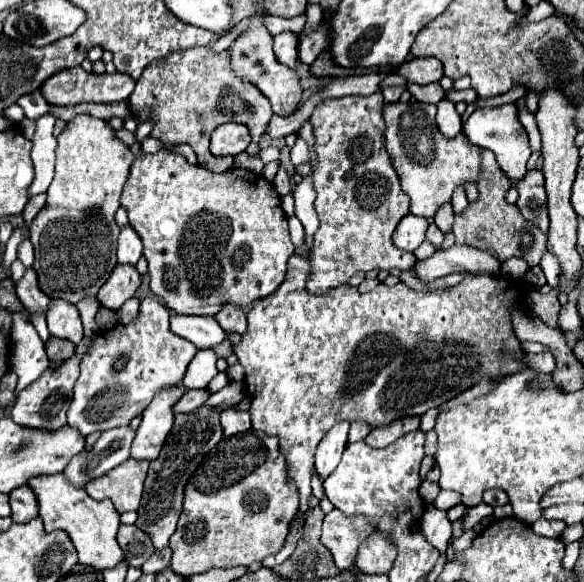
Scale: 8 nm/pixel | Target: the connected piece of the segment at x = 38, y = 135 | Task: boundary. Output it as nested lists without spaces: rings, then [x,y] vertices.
[[[44,114],[38,120],[34,120],[34,124],[36,124],[34,138],[32,138],[34,180],[32,180],[30,188],[28,188],[30,196],[36,196],[40,192],[46,192],[55,173],[57,140],[52,136],[54,120],[56,118],[52,114]]]

